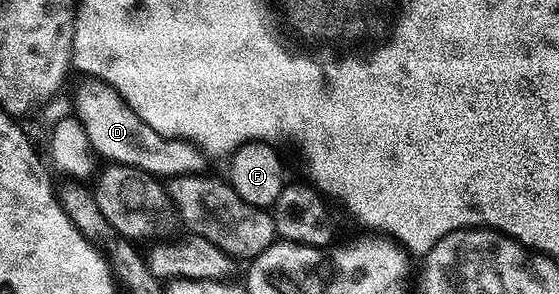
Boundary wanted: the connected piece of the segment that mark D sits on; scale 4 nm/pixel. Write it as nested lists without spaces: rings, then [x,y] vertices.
[[[84,79],[76,89],[74,116],[80,121],[89,137],[89,143],[107,162],[129,165],[143,173],[151,173],[157,179],[171,179],[186,173],[204,173],[206,154],[188,141],[163,137],[144,122],[133,109],[120,98],[120,92],[99,79]]]

